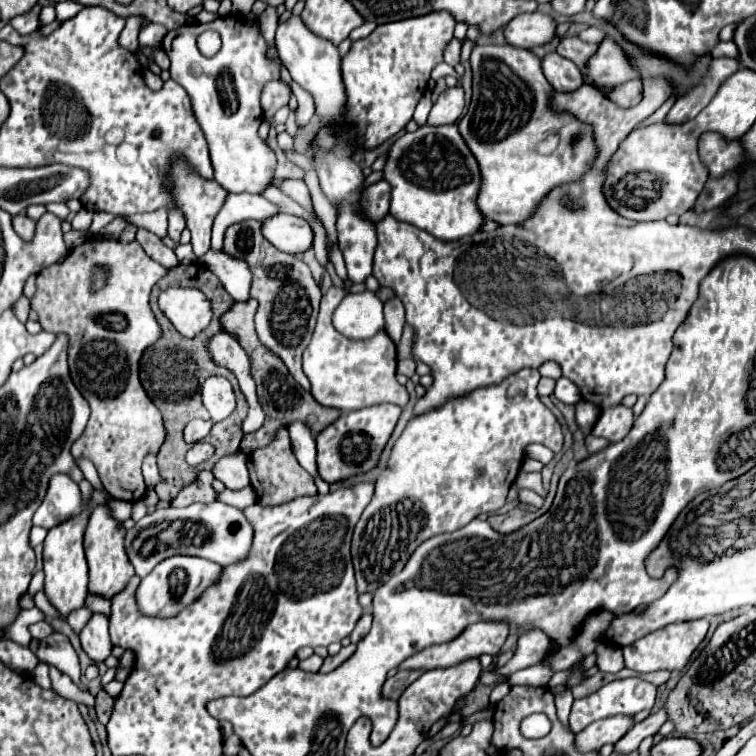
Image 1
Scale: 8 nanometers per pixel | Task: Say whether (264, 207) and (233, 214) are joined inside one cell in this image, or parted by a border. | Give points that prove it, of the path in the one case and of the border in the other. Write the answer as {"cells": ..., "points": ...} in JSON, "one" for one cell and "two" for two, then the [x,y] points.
{"cells":"one","points":[[248,209]]}

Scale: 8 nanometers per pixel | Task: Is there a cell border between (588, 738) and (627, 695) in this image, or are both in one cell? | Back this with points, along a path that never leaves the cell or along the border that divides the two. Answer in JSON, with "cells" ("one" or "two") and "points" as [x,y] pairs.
{"cells":"two","points":[[576,734],[586,729],[591,723],[607,719],[607,717],[613,717],[613,715],[632,715],[634,717]]}

